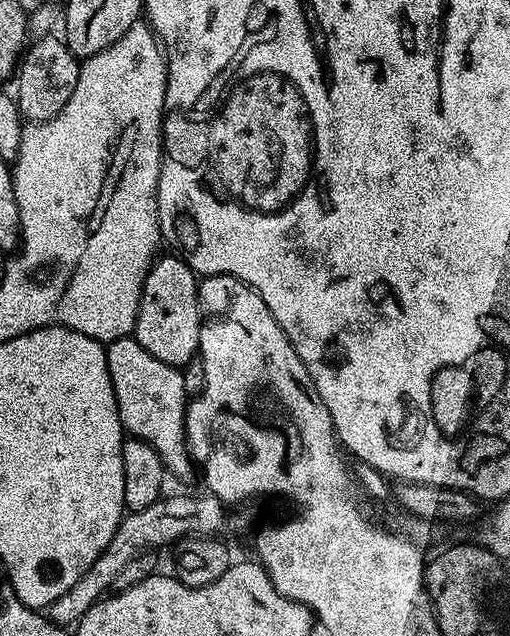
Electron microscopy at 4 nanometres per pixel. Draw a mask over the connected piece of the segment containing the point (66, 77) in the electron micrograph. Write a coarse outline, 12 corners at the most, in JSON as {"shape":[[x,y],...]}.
{"shape":[[55,33],[17,68],[19,114],[44,123],[77,89],[80,60]]}

